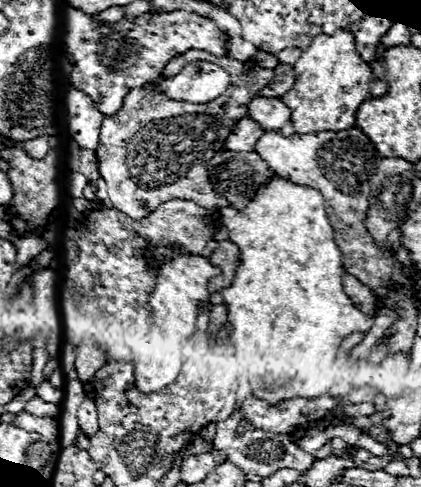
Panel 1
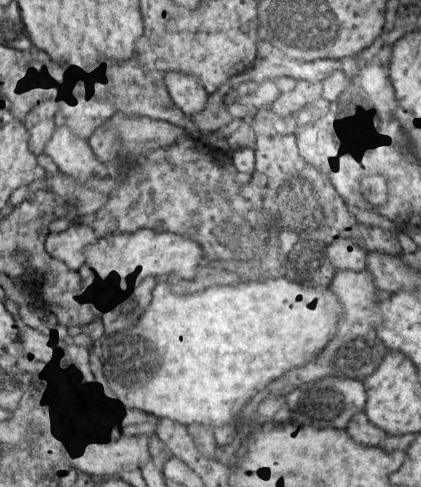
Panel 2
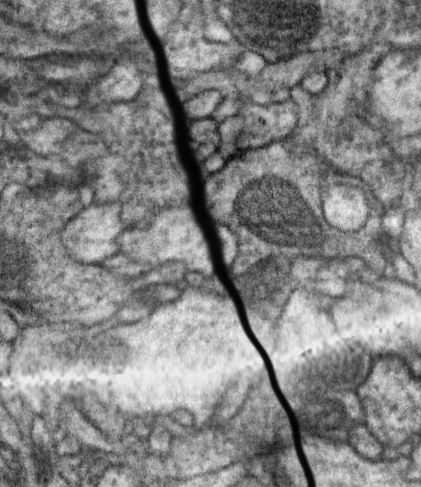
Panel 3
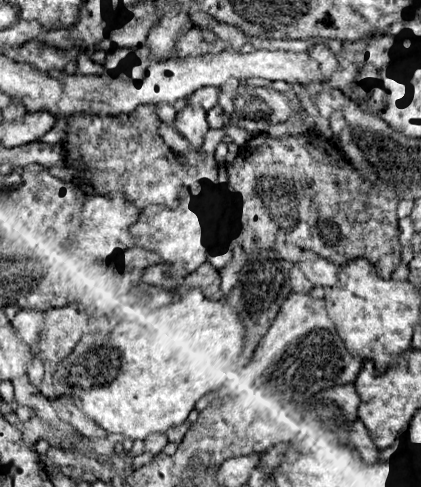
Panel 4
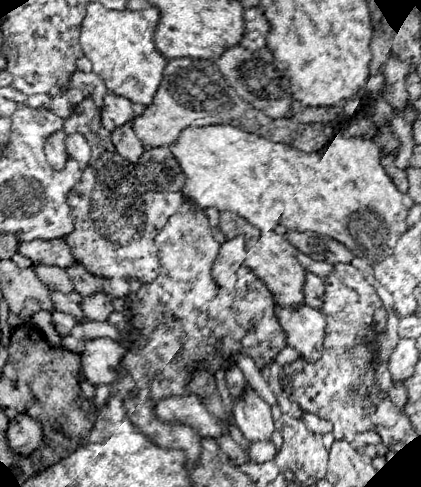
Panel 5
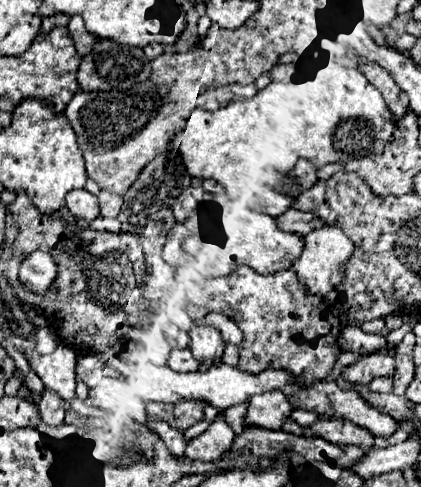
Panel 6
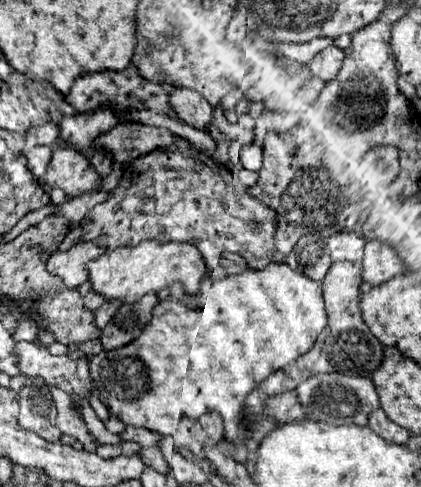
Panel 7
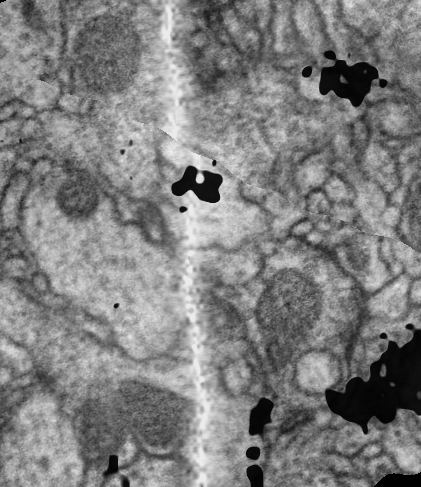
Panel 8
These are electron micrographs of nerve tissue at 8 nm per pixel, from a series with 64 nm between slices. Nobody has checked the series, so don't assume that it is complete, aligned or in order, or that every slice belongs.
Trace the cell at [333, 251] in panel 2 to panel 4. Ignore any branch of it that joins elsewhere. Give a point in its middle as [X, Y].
[299, 283]

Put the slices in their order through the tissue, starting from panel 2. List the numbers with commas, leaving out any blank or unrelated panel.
2, 7, 5, 1, 3, 8, 6, 4

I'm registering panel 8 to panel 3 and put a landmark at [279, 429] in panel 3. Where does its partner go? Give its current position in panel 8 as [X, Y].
[64, 375]

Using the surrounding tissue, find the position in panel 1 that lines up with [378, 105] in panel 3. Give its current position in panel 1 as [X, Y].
[107, 11]

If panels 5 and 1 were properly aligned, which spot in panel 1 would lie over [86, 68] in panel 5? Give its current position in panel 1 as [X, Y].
[294, 58]

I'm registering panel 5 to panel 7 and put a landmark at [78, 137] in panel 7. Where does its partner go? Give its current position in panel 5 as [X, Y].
[221, 419]

